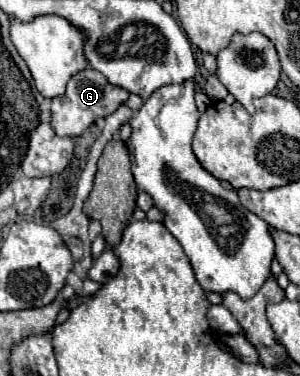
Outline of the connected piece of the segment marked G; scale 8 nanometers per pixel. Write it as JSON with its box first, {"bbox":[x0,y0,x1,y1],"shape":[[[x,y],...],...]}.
{"bbox":[51,67,129,137],"shape":[[[87,67],[85,71],[73,75],[67,83],[67,93],[63,97],[57,97],[51,101],[51,119],[53,119],[53,131],[57,135],[75,137],[81,135],[95,119],[111,115],[119,105],[127,101],[129,93],[125,89],[109,85],[109,81],[95,69]]]}

